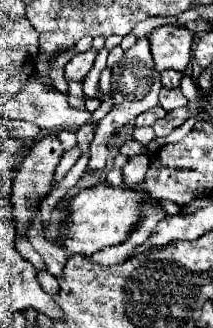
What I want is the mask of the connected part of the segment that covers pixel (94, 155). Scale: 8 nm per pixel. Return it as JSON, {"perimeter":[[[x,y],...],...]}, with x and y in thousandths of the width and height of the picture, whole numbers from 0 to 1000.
{"perimeter":[[[662,113],[643,131],[587,155],[587,180],[531,204],[531,235],[521,235],[521,302],[531,302],[531,332],[465,369],[446,393],[446,424],[427,430],[418,454],[418,497],[408,521],[484,521],[493,515],[493,485],[502,485],[502,430],[549,405],[549,393],[577,393],[587,381],[624,375],[634,357],[709,326],[728,326],[737,290],[756,277],[756,235],[718,198],[718,180],[690,180],[700,168],[700,119]]]}

